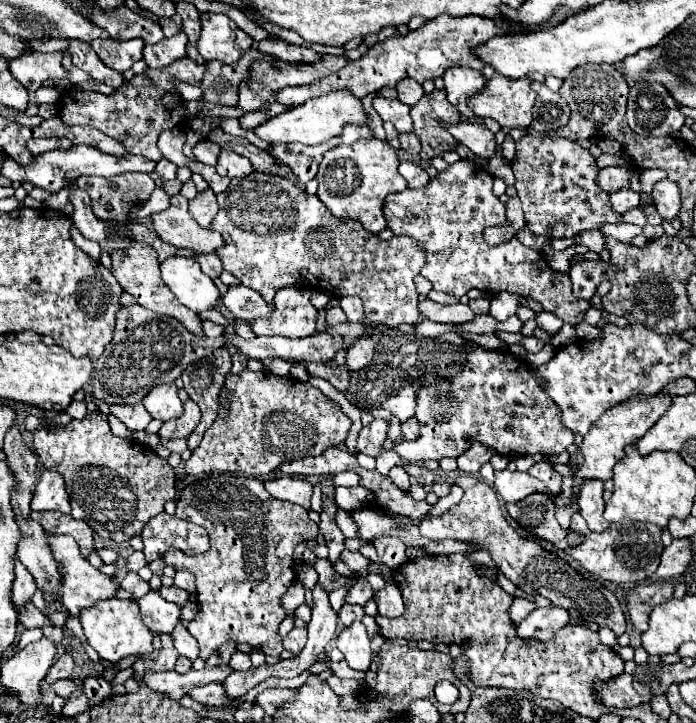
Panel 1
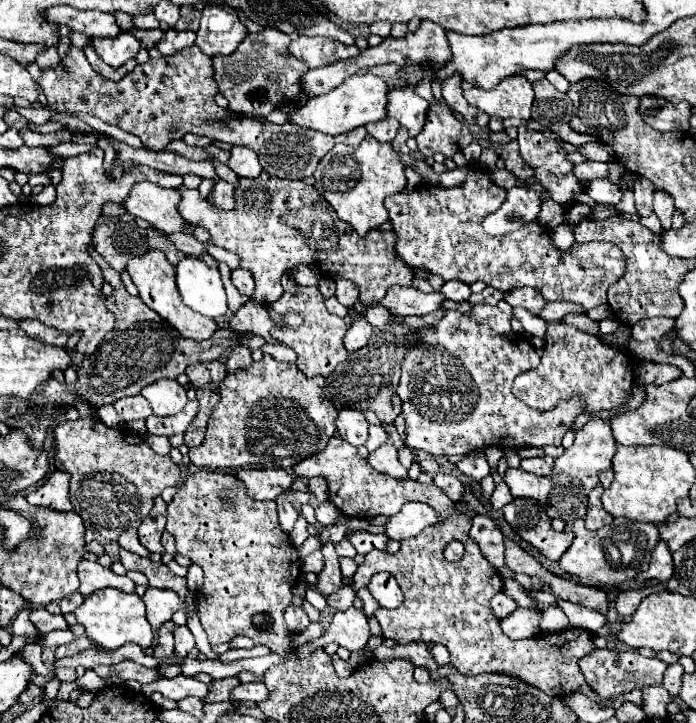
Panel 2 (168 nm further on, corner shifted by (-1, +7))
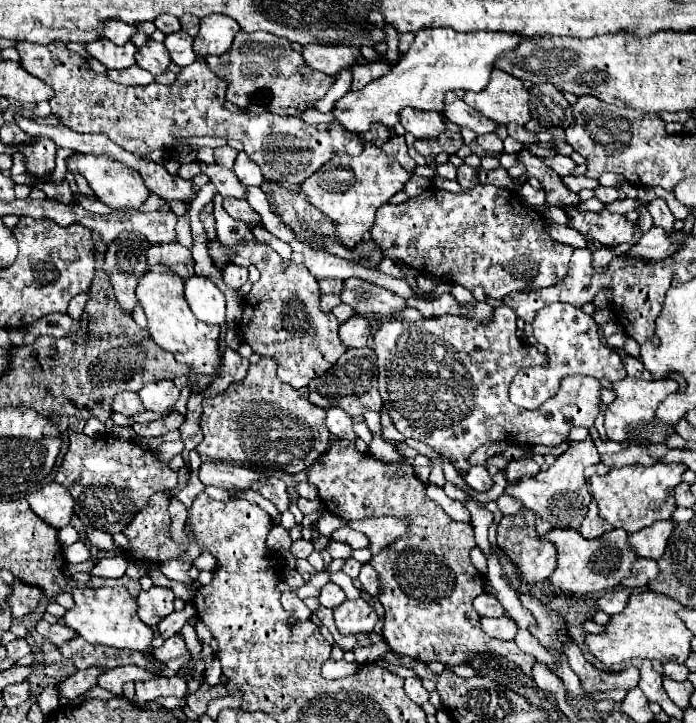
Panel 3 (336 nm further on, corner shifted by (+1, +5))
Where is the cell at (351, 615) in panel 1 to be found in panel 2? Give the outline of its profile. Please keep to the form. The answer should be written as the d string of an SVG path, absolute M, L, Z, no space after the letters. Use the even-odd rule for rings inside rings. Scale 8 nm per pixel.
M342 585L340 593L334 593L332 597L328 597L328 605L336 611L346 611L348 607L352 607L354 597L356 597L354 589L350 585Z

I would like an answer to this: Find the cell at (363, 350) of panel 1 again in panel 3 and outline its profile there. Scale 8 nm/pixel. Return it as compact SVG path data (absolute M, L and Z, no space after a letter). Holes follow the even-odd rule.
M354 315L340 325L340 339L346 347L364 347L370 337L370 323L362 315Z

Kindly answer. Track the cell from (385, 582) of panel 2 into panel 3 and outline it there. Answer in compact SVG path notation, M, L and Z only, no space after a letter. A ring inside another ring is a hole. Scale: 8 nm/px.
M364 563L364 565L362 565L362 571L360 571L358 581L362 583L362 589L364 589L366 593L370 593L372 597L378 595L378 573L372 569L370 563Z

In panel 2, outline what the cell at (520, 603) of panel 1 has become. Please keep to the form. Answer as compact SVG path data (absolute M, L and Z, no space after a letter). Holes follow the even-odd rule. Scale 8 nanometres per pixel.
M498 593L496 597L492 597L492 607L494 607L494 613L500 617L500 619L506 619L510 613L516 611L518 603L506 595L506 593Z

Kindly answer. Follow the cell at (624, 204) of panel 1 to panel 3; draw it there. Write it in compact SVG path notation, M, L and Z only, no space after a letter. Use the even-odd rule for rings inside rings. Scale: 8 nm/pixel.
M598 187L594 193L602 203L614 203L618 199L618 189L616 187Z

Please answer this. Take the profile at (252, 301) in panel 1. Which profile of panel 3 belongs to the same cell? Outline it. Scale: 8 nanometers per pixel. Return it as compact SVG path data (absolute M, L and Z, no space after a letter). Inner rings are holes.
M230 265L222 271L222 279L228 287L232 289L240 289L246 281L248 281L248 269L246 267L238 267L238 265Z

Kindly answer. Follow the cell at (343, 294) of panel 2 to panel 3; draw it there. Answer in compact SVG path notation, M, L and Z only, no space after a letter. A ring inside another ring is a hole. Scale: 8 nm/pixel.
M318 279L318 287L322 293L334 293L340 295L342 291L342 279Z

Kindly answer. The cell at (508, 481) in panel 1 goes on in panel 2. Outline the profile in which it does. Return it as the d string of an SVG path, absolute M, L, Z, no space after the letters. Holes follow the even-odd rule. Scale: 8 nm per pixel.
M596 417L596 419L590 419L576 433L576 439L574 439L574 461L572 461L572 465L568 465L568 463L560 465L560 467L564 467L562 475L558 475L558 471L556 471L554 477L538 477L534 473L528 473L528 471L516 467L516 469L508 469L506 471L504 481L510 487L512 497L536 499L536 501L540 501L546 507L550 519L560 517L560 519L564 519L568 523L568 521L574 521L574 519L586 515L588 493L590 493L592 487L598 485L598 475L602 471L612 469L614 453L616 453L616 441L612 437L610 417L608 419Z

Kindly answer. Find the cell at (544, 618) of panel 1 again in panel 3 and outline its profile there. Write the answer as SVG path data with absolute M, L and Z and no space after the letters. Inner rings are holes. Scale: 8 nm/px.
M480 617L480 627L488 637L494 639L502 639L502 641L512 641L516 635L516 623L508 617L498 617L498 619L490 619L490 617Z

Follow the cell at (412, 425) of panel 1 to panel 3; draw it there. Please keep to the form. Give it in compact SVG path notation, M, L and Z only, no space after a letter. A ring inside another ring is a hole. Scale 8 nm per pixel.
M384 409L384 413L382 413L382 421L380 421L380 425L382 425L382 435L384 435L384 439L386 441L404 441L404 435L402 433L398 433L398 429L394 427L394 423L390 423L390 417L386 415L386 409Z

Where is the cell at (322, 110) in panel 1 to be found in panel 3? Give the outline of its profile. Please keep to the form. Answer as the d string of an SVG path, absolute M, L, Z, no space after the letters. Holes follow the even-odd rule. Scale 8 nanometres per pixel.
M422 29L416 33L410 49L380 79L368 83L360 91L348 91L336 105L334 117L352 133L364 133L374 123L394 127L400 111L406 107L418 111L442 111L448 91L482 91L490 81L494 59L520 43L520 35L506 33L458 33L454 29Z

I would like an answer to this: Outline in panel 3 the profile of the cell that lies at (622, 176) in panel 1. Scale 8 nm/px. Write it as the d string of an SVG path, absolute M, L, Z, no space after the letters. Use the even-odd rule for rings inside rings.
M564 155L544 157L544 163L546 163L552 171L558 171L558 175L570 175L570 171L576 167L576 163L574 163L570 157L564 157Z

